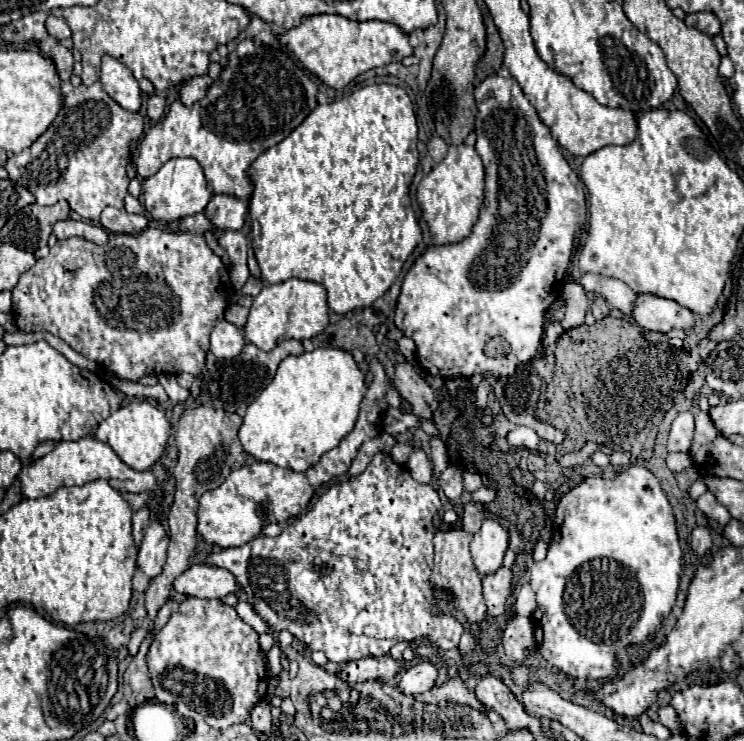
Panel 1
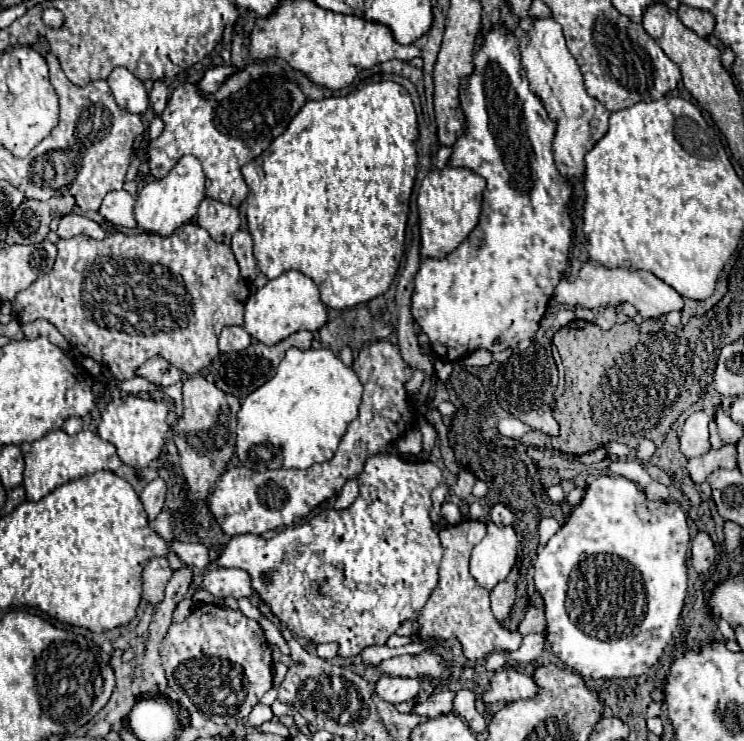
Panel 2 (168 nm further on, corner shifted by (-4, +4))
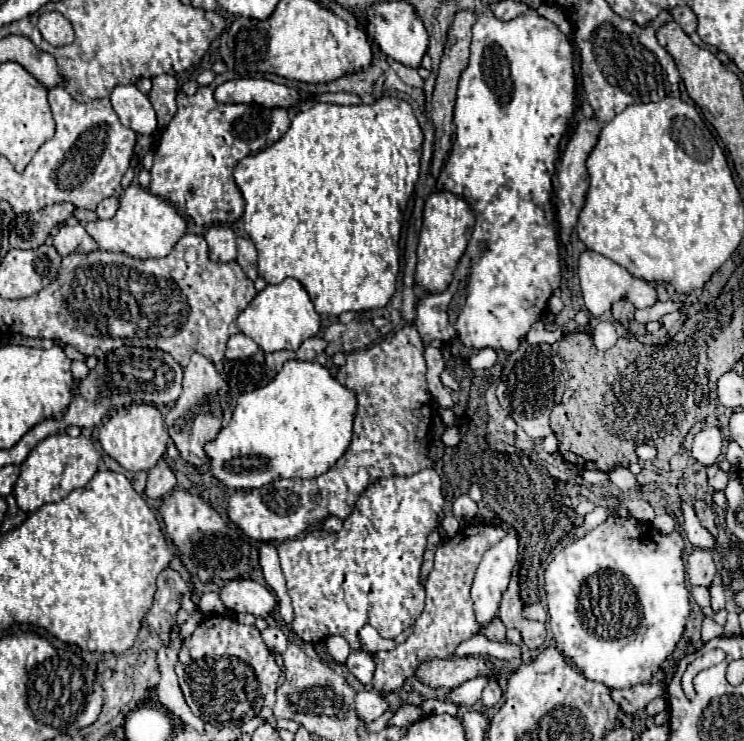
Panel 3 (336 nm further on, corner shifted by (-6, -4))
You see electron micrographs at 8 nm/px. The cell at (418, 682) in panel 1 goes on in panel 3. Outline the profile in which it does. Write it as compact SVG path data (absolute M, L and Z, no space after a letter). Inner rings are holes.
M376 690L358 692L356 698L354 698L354 704L358 708L358 718L362 722L366 722L366 724L380 718L388 710L388 704L386 704L384 696L380 692L376 692Z

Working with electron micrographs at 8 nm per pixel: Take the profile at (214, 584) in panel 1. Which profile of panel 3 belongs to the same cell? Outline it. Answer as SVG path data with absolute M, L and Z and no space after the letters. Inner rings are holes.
M248 578L226 582L220 596L226 608L234 612L248 612L256 618L266 618L276 608L274 592Z

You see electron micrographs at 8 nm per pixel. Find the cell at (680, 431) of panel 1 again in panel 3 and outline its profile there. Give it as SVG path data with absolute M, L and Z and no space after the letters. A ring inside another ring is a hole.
M702 428L692 442L692 456L704 464L712 466L720 456L720 430L718 428Z

